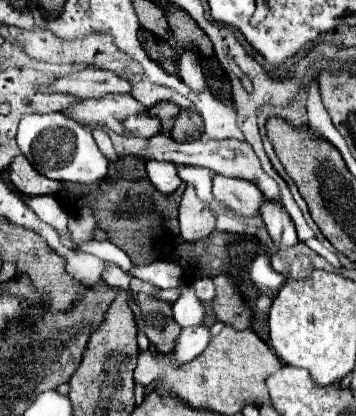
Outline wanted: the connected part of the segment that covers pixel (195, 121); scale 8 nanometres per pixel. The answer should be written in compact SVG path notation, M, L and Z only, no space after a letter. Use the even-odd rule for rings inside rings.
M189 108L189 110L181 110L181 114L175 120L175 126L171 130L171 136L175 140L193 140L197 138L201 132L195 128L203 128L203 118L197 110Z

